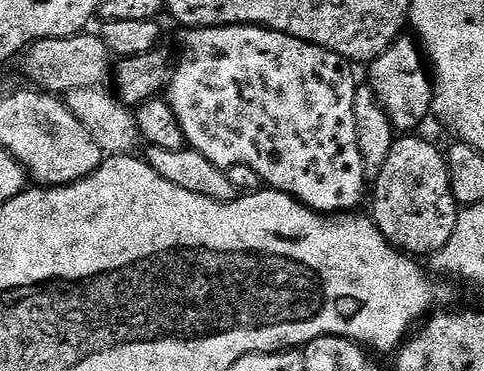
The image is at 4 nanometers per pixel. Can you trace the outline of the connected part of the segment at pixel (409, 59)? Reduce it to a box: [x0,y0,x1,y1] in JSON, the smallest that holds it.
[367,37,432,132]

